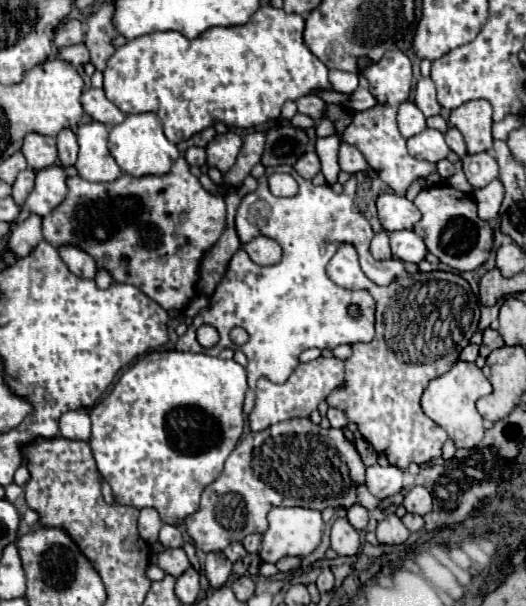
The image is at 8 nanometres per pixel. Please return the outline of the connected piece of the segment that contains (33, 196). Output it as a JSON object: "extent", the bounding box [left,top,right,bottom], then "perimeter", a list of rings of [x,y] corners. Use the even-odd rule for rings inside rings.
{"extent":[24,165,68,217],"perimeter":[[[52,165],[52,167],[40,169],[36,173],[36,185],[34,185],[32,193],[28,195],[24,207],[30,213],[44,217],[64,201],[66,193],[68,193],[66,173],[60,165]]]}

